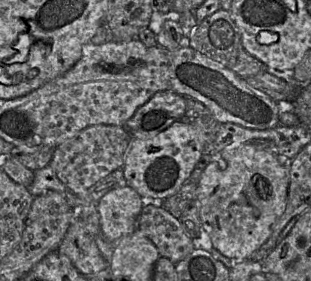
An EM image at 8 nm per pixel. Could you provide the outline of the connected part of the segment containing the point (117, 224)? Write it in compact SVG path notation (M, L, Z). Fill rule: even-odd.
M130 186L116 188L106 193L97 203L100 231L114 245L123 237L137 231L137 219L143 208L143 198Z

